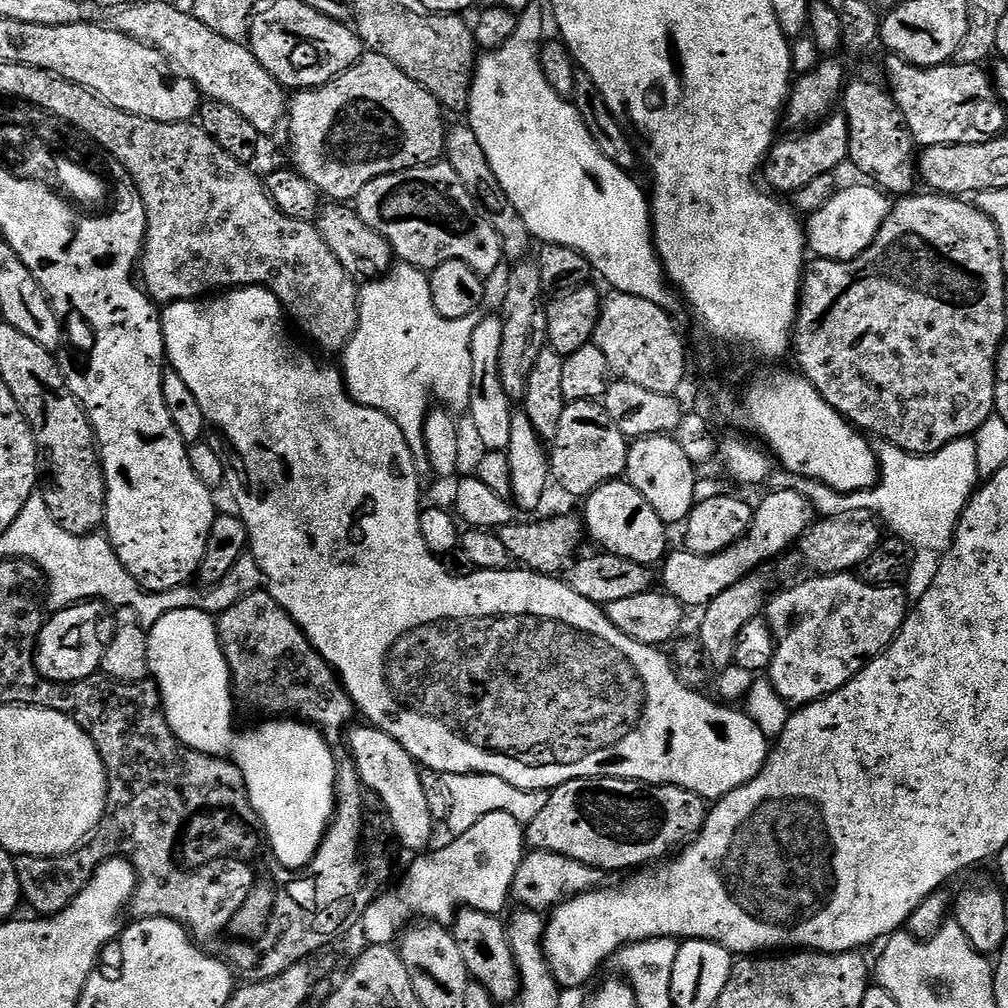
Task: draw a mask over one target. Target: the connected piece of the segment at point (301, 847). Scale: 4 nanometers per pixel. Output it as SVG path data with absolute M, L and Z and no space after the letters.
M183 608L182 610L174 610L170 614L166 614L162 618L158 618L158 622L154 622L152 628L147 629L148 634L148 671L151 679L155 680L156 687L160 690L160 703L164 705L164 716L168 720L168 725L177 740L181 740L187 748L198 750L207 756L218 756L225 760L230 760L238 766L238 770L242 774L246 782L246 790L250 802L254 806L254 810L260 819L261 829L267 839L268 847L271 848L273 854L278 858L278 862L282 862L282 866L293 870L307 869L310 861L316 857L316 852L320 848L320 843L324 840L324 835L328 833L330 825L333 823L336 815L336 764L332 746L324 739L323 733L317 727L313 727L308 722L301 722L296 718L268 718L257 728L252 728L249 732L239 732L236 729L236 716L232 713L234 707L234 697L232 691L232 674L228 669L227 660L223 654L223 648L217 636L217 621L213 619L209 613L203 612L200 608Z

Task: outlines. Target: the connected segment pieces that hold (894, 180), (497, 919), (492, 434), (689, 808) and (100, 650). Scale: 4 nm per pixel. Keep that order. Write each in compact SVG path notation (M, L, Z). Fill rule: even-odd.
M849 79L842 93L842 112L850 126L848 160L864 175L861 177L896 198L915 193L918 188L918 145L891 91L883 83Z
M462 908L452 921L450 931L454 942L458 942L462 959L466 961L469 977L475 983L486 986L486 990L490 990L490 994L496 999L497 1005L504 1006L515 1000L520 993L520 975L514 962L507 923L500 916L492 916L489 912Z
M499 315L484 316L471 338L470 359L474 374L470 382L470 402L466 409L472 415L472 428L480 439L481 449L489 452L503 452L510 446L510 422L514 411L514 402L502 386L500 359L502 358L502 334L504 322Z
M591 776L560 784L548 792L546 807L526 825L526 844L537 852L553 852L574 858L576 862L598 868L604 874L620 872L623 868L636 870L671 857L695 840L704 828L709 811L709 805L702 797L673 784L647 784L637 780Z
M86 600L82 604L72 604L69 608L53 611L45 619L44 628L36 639L36 669L42 678L55 684L73 684L97 675L101 671L100 663L104 657L105 637L100 637L100 632L107 633L110 628L110 608L102 600Z

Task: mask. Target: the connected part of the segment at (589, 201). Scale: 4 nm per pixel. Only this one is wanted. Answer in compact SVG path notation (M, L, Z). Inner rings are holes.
M533 2L527 10L519 13L519 18L518 30L514 30L513 37L505 45L498 46L498 50L493 52L484 52L477 59L476 73L472 79L472 90L468 99L466 123L474 130L482 150L486 150L486 159L489 160L491 168L494 169L494 175L497 176L498 182L502 182L502 190L506 190L506 198L510 198L514 210L518 210L522 222L526 222L526 226L537 241L544 244L570 246L575 252L582 253L592 263L593 269L598 273L598 276L601 276L609 284L609 289L625 292L626 294L634 294L638 298L646 298L646 302L654 302L654 306L663 308L665 312L669 314L675 313L678 296L670 287L670 281L656 251L649 197L644 197L643 190L628 177L631 175L625 169L614 166L614 162L610 162L610 158L606 158L606 154L602 154L602 150L598 150L594 138L590 138L590 130L586 130L586 122L582 122L582 118L578 114L575 103L571 99L558 95L554 90L554 86L550 86L540 61L540 52L544 49L546 35L544 36L544 12L539 8L539 3Z

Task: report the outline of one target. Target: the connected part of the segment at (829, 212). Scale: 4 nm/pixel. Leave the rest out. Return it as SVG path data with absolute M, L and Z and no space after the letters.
M868 182L860 183L864 184L841 187L834 194L834 198L830 198L826 206L822 206L822 210L807 217L806 244L813 257L850 262L861 256L874 242L874 238L878 237L882 222L886 222L894 204L879 187Z

